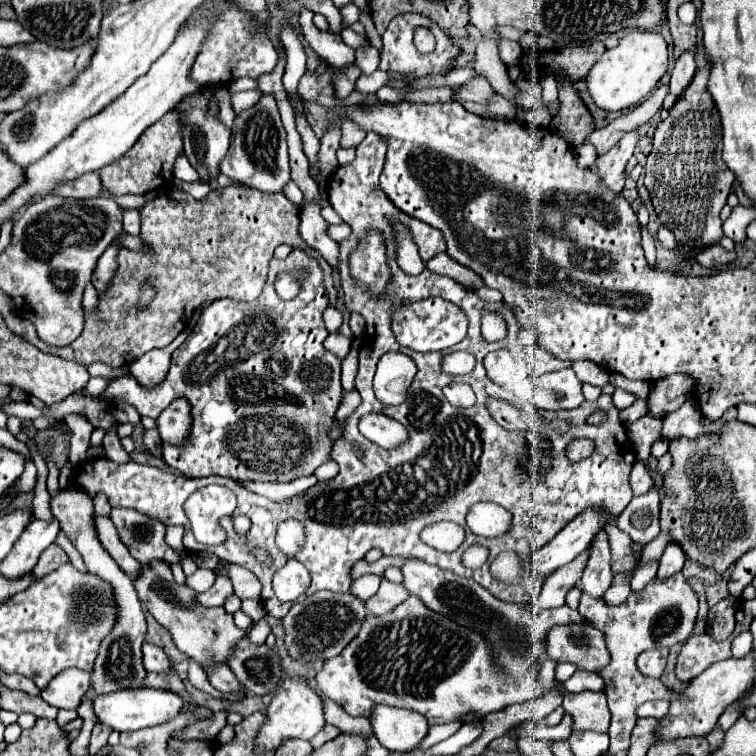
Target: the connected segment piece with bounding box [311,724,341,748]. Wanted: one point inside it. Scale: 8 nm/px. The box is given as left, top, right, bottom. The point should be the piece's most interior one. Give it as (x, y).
(327, 733)

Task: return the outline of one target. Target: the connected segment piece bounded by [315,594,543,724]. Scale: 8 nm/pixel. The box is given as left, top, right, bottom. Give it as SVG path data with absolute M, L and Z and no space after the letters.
M413 594L383 616L367 616L359 634L343 648L341 654L325 660L315 680L319 690L351 716L369 716L371 706L389 704L415 710L423 714L429 724L447 724L469 712L485 716L511 704L533 700L543 692L535 676L527 674L519 678L517 684L509 674L495 668L491 662L491 646L487 646L487 640L481 634L451 622L447 616L427 610L427 606L423 606L423 602Z

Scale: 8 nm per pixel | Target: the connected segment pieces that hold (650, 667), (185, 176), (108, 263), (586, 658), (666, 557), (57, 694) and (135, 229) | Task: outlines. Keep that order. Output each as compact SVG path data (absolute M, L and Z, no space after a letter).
M669 648L645 650L645 652L637 658L637 666L641 668L641 674L651 676L651 678L659 678L659 676L663 674L663 670L665 670L667 656L669 656Z
M183 156L179 158L179 162L175 162L175 178L185 180L185 182L193 182L193 180L201 180L197 176L197 170L189 164L189 160Z
M109 246L97 260L97 266L93 270L91 282L97 290L103 290L103 286L107 286L107 282L111 282L111 274L115 274L115 254L119 250L115 246Z
M589 620L551 630L547 636L547 656L551 660L571 662L587 672L599 672L611 662L605 634Z
M669 544L669 546L665 548L661 560L659 560L659 572L657 572L657 576L667 578L667 576L671 576L671 574L677 574L677 572L683 568L683 564L685 564L685 554L683 554L683 550L681 550L677 544Z
M67 668L41 692L41 698L55 708L75 710L91 688L91 674L79 668Z
M123 210L123 232L137 236L139 234L139 226L141 226L141 216L139 210Z

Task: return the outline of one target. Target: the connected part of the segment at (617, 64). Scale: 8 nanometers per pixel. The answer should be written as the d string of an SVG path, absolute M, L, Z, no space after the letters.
M633 30L619 40L619 44L607 50L587 74L587 90L593 102L607 112L619 112L639 104L661 80L667 70L667 44L655 32Z

